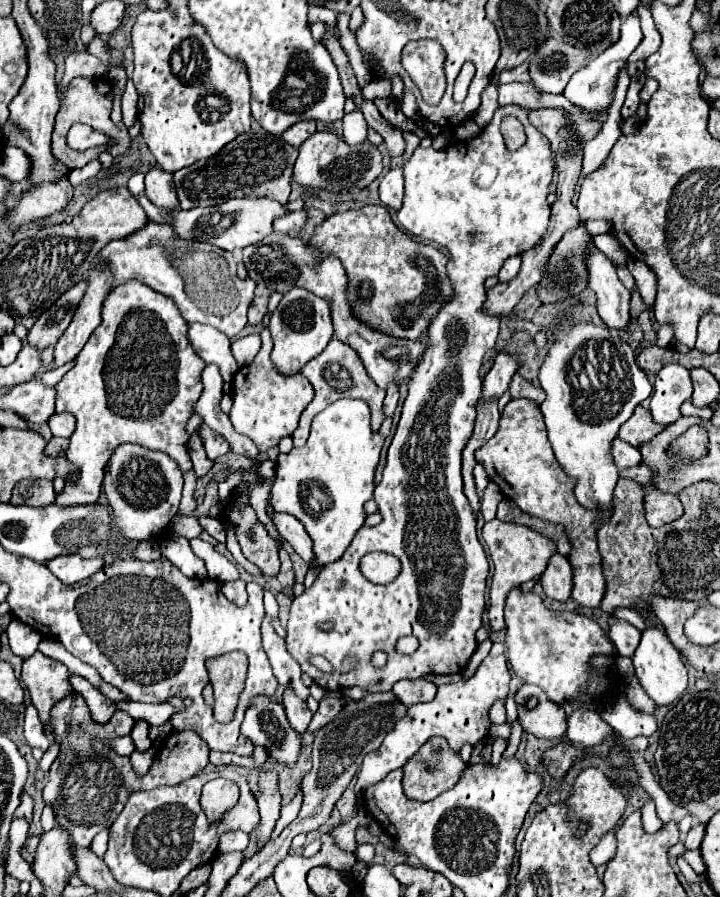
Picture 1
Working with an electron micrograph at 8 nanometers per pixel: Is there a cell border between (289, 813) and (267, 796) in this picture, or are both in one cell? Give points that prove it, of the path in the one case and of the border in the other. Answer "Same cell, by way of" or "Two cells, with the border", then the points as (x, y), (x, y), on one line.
Two cells, with the border (269, 842), (271, 840), (272, 832), (276, 826), (276, 823), (280, 818), (282, 806)

